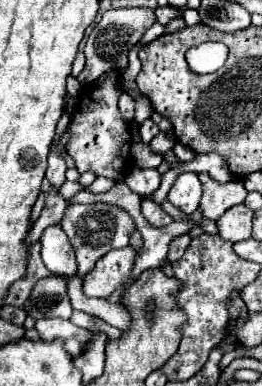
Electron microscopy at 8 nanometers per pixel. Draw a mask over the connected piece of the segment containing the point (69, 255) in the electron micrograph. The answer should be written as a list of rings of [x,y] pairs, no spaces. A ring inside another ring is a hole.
[[[60,225],[46,227],[40,237],[40,243],[42,243],[42,259],[50,273],[66,277],[76,275],[74,249]]]

